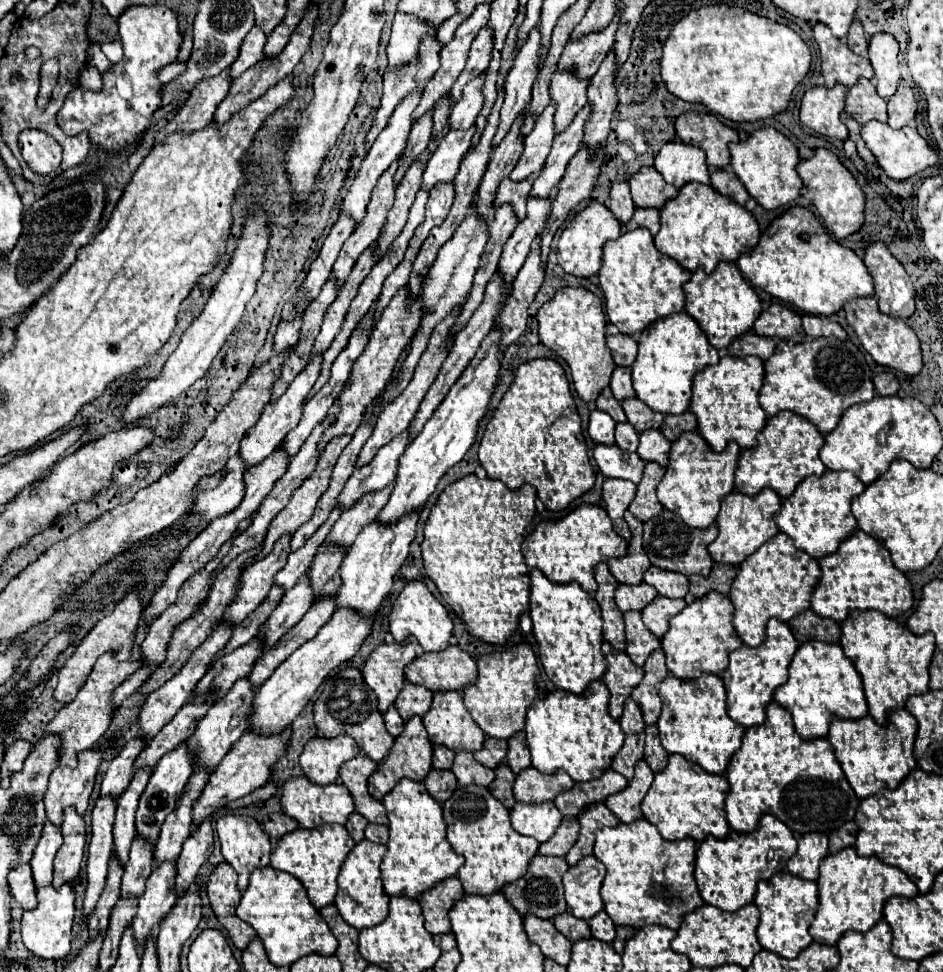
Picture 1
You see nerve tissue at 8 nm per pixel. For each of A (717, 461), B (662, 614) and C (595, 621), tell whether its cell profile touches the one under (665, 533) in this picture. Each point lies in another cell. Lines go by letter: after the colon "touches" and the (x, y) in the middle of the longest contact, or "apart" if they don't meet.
A: touches (685, 522)
B: apart
C: apart

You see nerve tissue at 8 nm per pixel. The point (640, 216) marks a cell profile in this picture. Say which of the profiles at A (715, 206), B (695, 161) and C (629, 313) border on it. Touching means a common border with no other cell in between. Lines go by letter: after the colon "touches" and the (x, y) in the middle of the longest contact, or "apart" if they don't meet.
A: touches (660, 224)
B: apart
C: touches (640, 227)

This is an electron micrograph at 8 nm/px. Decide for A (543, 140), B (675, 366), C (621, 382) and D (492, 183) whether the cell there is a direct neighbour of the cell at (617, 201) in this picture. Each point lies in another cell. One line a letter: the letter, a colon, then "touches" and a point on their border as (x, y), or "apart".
A: apart
B: apart
C: apart
D: apart

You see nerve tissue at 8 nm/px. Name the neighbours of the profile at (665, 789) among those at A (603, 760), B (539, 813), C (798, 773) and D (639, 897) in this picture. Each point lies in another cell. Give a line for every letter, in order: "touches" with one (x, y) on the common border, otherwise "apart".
A: apart
B: apart
C: touches (725, 800)
D: touches (663, 836)

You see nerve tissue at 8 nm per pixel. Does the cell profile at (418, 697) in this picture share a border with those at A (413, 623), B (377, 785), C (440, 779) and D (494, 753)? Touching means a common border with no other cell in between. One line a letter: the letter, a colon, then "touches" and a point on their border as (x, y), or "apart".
A: apart
B: touches (413, 716)
C: apart
D: apart

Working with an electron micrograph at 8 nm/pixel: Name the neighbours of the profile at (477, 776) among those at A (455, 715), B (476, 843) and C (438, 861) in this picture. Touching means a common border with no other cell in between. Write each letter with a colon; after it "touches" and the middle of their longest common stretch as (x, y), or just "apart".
A: touches (464, 750)
B: touches (475, 785)
C: apart

